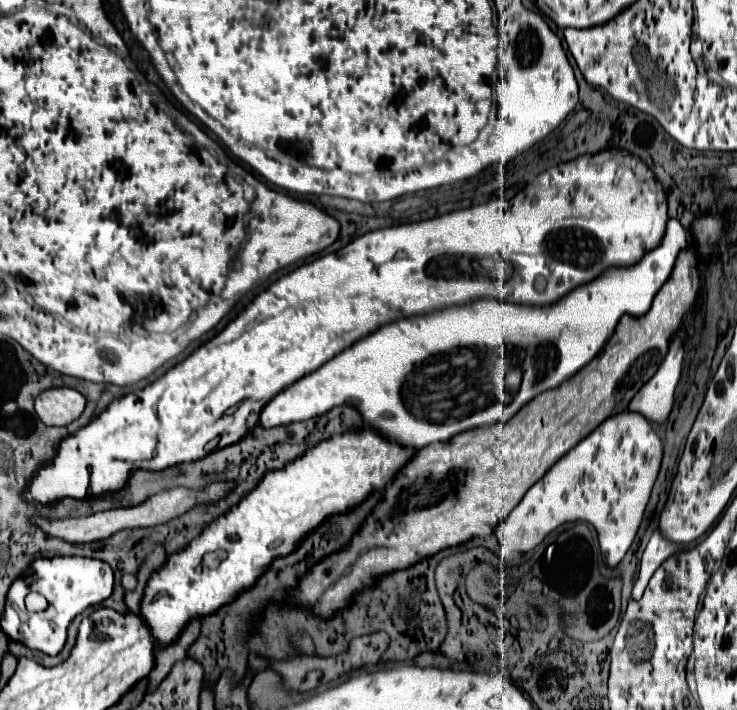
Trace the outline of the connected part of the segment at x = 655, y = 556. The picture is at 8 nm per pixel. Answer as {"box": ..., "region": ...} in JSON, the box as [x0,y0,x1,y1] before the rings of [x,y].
{"box":[632,532,682,600],"region":[[[654,532],[646,550],[644,550],[644,556],[642,556],[642,562],[640,562],[640,570],[638,570],[638,580],[634,582],[634,588],[632,588],[632,600],[640,600],[646,586],[648,586],[648,580],[652,578],[652,574],[658,570],[658,566],[668,560],[672,554],[676,554],[678,550],[682,550],[682,546],[678,544],[672,544],[668,540],[664,540],[660,536],[660,532]]]}

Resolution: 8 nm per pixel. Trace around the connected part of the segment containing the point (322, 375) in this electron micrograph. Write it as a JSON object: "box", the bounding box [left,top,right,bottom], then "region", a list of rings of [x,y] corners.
{"box":[260,220,688,448],"region":[[[668,220],[662,244],[654,248],[654,252],[642,256],[634,268],[610,268],[606,276],[598,276],[598,280],[582,284],[582,288],[574,288],[574,292],[568,292],[560,302],[548,306],[528,306],[494,298],[478,298],[462,306],[450,306],[438,312],[390,322],[274,396],[274,400],[270,400],[260,414],[260,426],[276,428],[282,424],[310,420],[326,414],[334,406],[350,404],[350,400],[354,400],[354,406],[360,410],[366,424],[378,428],[378,432],[384,432],[402,446],[424,448],[432,442],[450,440],[470,428],[506,422],[522,408],[522,404],[550,388],[556,388],[586,366],[612,336],[622,314],[646,314],[654,294],[670,276],[678,252],[686,248],[686,244],[688,232],[684,226],[678,220]]]}

